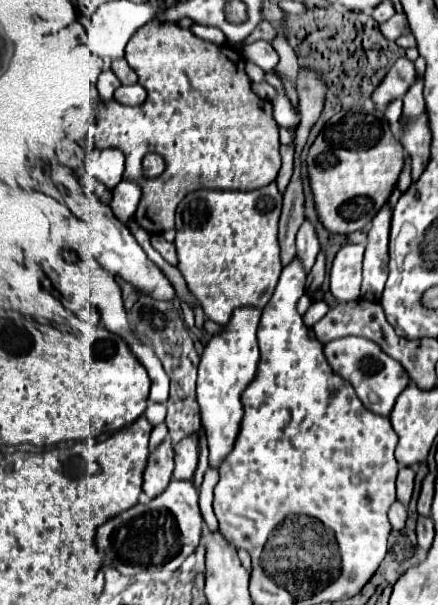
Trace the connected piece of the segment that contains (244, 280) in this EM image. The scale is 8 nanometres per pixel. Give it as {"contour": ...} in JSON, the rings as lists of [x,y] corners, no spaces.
{"contour":[[[275,183],[255,191],[193,191],[177,207],[177,255],[179,271],[183,273],[189,291],[197,297],[205,317],[219,325],[227,325],[233,311],[239,307],[263,309],[279,281],[281,259],[277,243],[277,223],[281,215],[283,195]]]}

